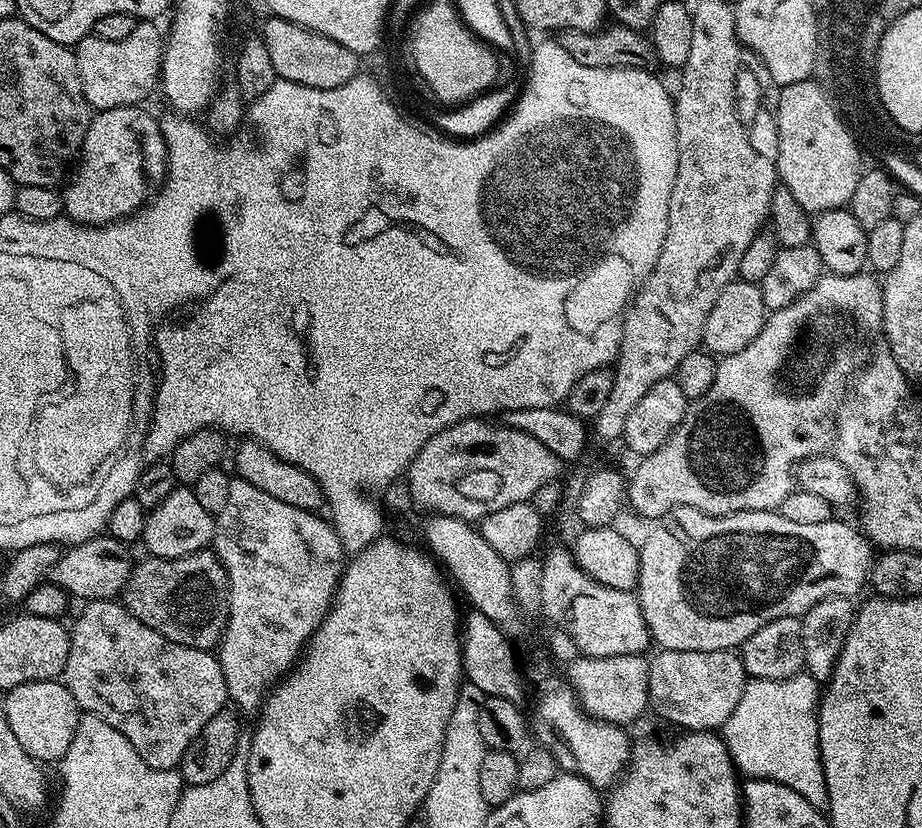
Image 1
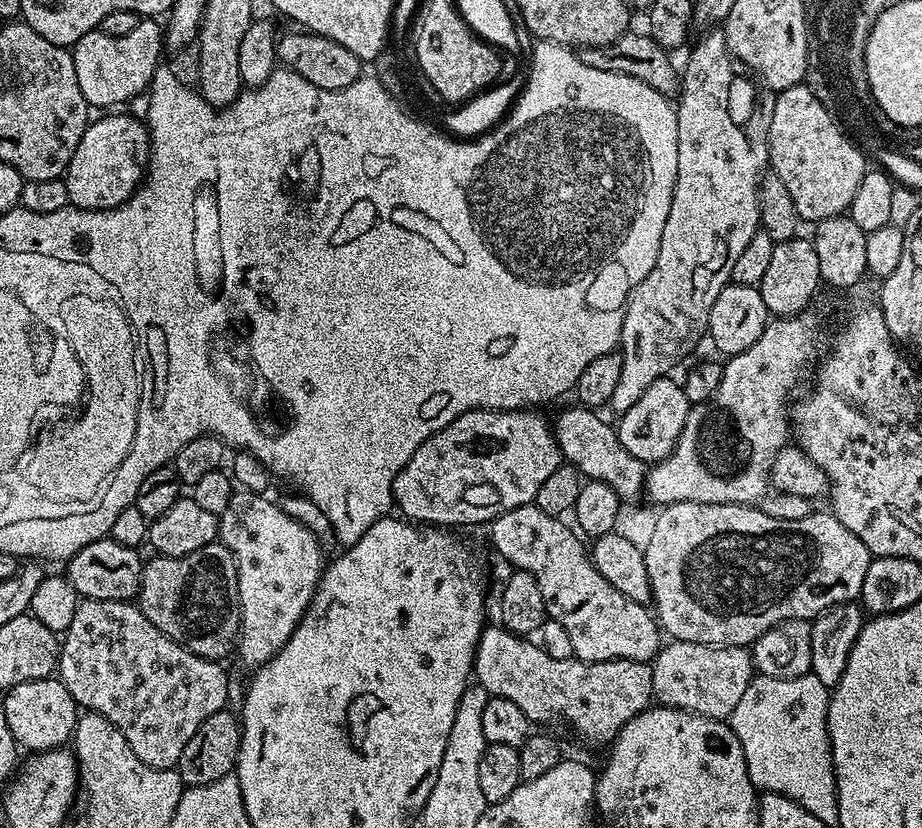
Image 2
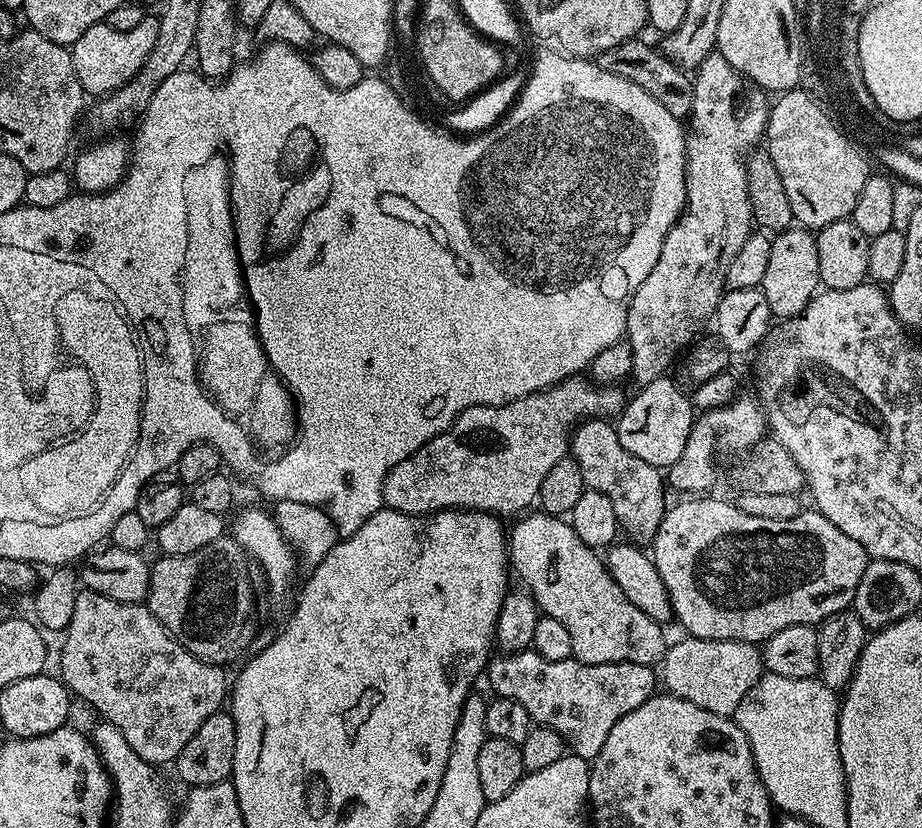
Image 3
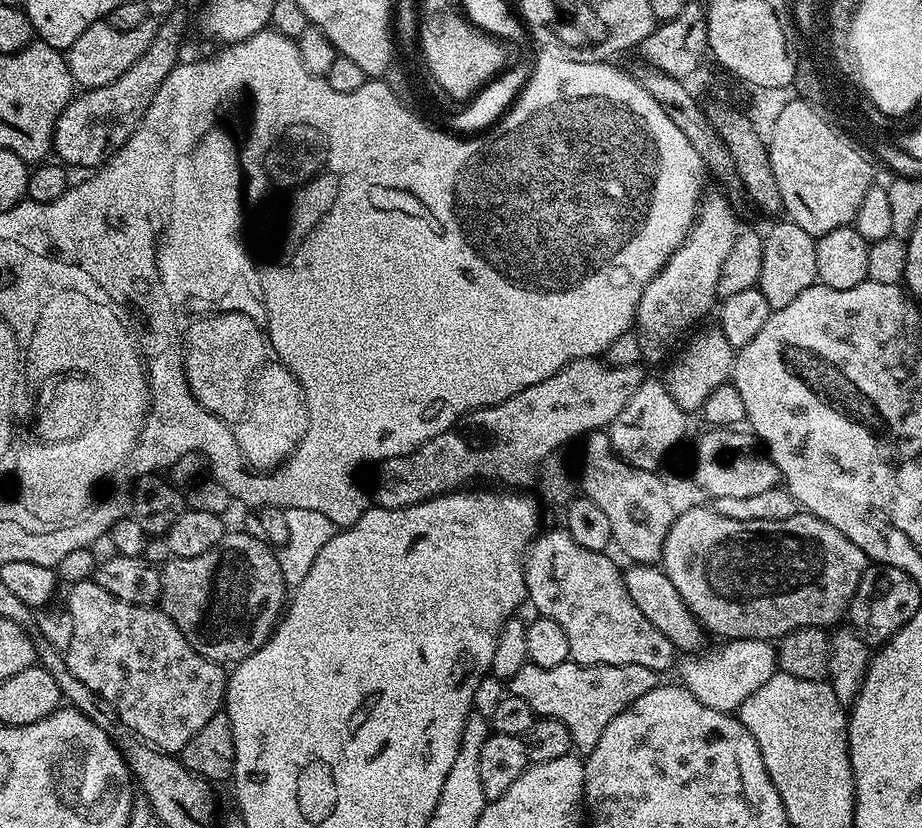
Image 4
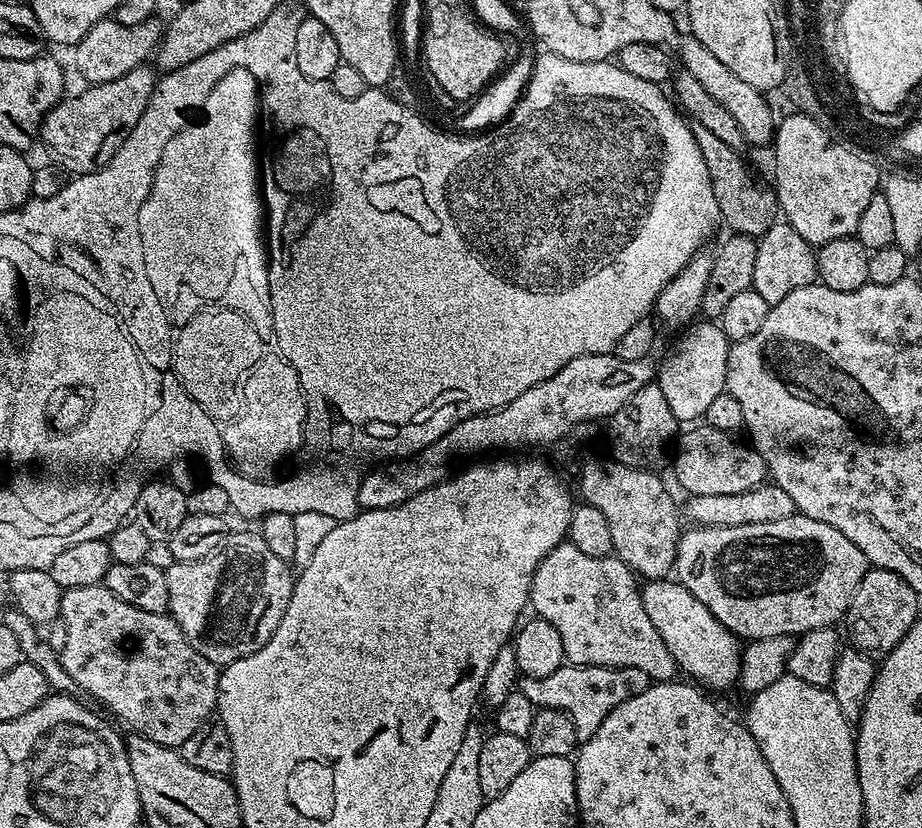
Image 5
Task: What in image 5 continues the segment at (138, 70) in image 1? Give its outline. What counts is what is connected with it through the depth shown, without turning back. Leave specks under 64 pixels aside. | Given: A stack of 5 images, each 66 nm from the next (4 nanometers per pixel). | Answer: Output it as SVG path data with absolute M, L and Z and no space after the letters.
M159 15L151 16L139 26L122 26L115 18L100 20L90 30L86 30L84 37L74 46L76 52L76 68L80 76L89 85L101 84L102 82L114 82L114 78L122 78L130 70L141 67L144 60L153 55L156 45L160 43L165 21Z

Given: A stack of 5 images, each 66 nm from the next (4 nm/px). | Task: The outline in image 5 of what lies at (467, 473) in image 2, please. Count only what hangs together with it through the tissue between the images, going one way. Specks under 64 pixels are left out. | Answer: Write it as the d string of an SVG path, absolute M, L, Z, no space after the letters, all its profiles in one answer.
M612 352L574 358L566 362L554 378L546 378L546 382L538 382L538 386L530 386L530 390L526 390L526 394L518 394L514 402L506 402L506 406L494 412L483 412L458 422L458 426L442 434L438 442L410 457L387 461L388 472L365 471L357 483L360 508L366 512L386 510L414 498L414 494L422 494L422 490L448 479L448 467L463 456L472 456L475 452L492 454L495 448L532 448L535 444L549 446L580 422L607 421L615 412L622 410L622 406L626 406L626 402L630 402L642 386L653 383L657 376L658 364L652 358L618 358Z

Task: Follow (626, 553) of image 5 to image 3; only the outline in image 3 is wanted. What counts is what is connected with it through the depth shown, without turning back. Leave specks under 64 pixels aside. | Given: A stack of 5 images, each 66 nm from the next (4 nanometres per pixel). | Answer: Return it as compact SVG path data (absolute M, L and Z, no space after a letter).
M604 418L584 420L576 425L570 441L570 455L578 462L578 470L582 470L585 488L593 488L610 498L621 529L625 533L633 532L637 541L651 541L666 511L665 473L650 466L650 462L642 462L642 458L634 458L634 454L618 442L615 423Z

